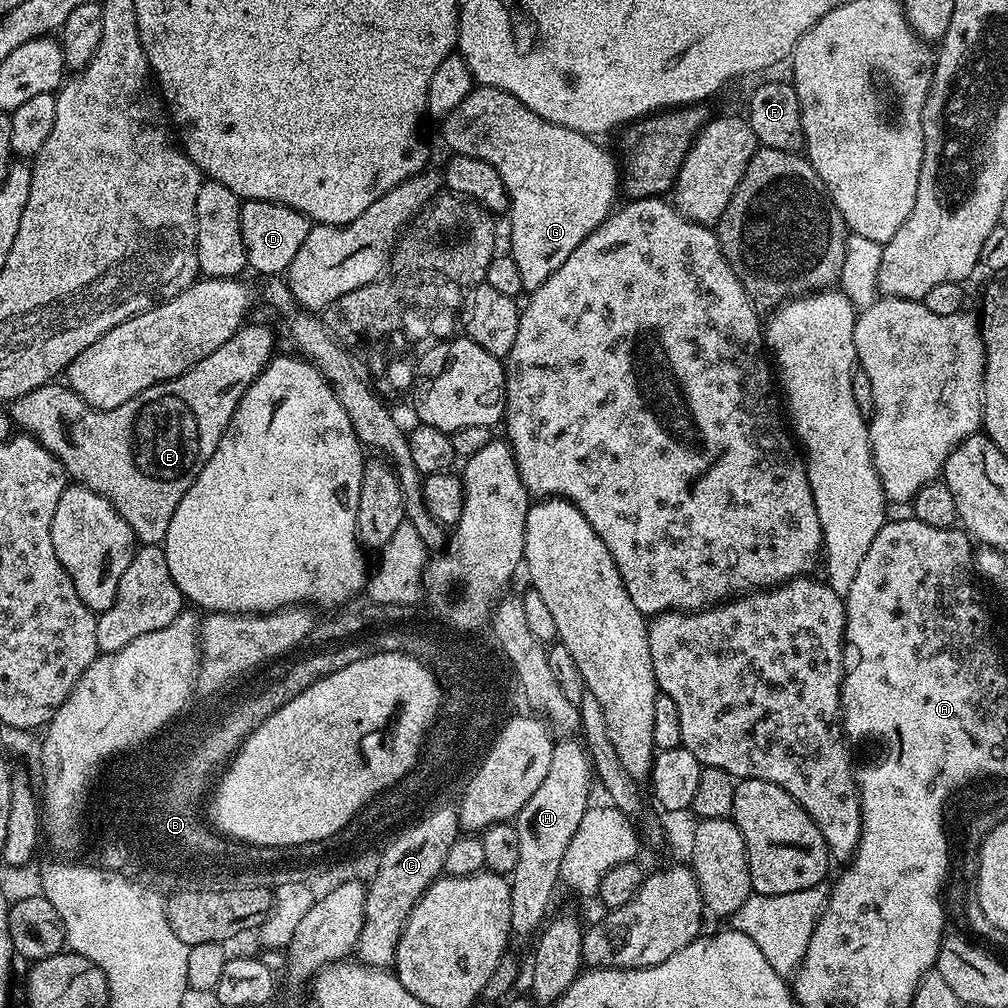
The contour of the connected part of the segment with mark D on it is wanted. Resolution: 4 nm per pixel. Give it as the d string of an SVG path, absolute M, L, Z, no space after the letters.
M265 200L243 201L240 206L240 221L248 268L261 272L261 277L264 278L287 273L290 262L294 262L294 254L298 254L302 242L306 242L306 234L310 234L313 225L313 221L298 210Z

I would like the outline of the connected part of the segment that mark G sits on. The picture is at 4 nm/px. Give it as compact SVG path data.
M473 87L472 93L452 113L443 117L440 132L444 140L457 156L469 156L475 160L486 162L496 168L502 178L504 190L510 201L506 219L512 223L512 233L508 240L512 243L510 254L514 262L518 262L518 270L522 277L522 286L531 290L542 286L574 250L590 235L606 218L612 215L617 207L616 192L622 188L622 168L616 160L600 145L599 139L581 132L570 130L566 126L558 126L554 122L546 122L534 110L530 110L514 94L503 92L497 88Z

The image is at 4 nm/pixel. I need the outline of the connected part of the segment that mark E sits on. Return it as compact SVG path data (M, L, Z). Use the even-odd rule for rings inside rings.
M245 326L237 330L230 338L230 342L218 346L218 350L214 350L214 354L206 354L206 358L202 358L202 362L195 364L190 371L184 372L180 376L175 376L173 380L167 380L166 382L155 384L146 390L142 390L142 394L130 398L130 402L122 402L122 406L114 406L114 410L103 412L101 408L91 408L77 392L72 391L71 388L65 386L63 383L53 382L51 384L44 384L38 390L34 390L30 394L18 398L11 405L10 415L17 429L23 430L27 435L36 437L44 447L60 457L61 462L64 463L64 471L68 473L73 481L87 484L94 491L102 493L120 511L122 518L126 518L130 530L136 535L137 541L140 544L163 545L166 538L166 530L170 530L170 518L174 518L174 510L178 510L178 502L182 502L182 494L186 490L190 490L194 478L200 473L202 466L206 466L210 454L214 454L214 450L218 446L222 434L228 429L228 423L238 406L238 402L242 398L242 394L246 394L246 390L255 382L258 374L262 374L262 370L268 365L269 360L274 355L271 334L262 332L266 330L251 332L250 328Z

